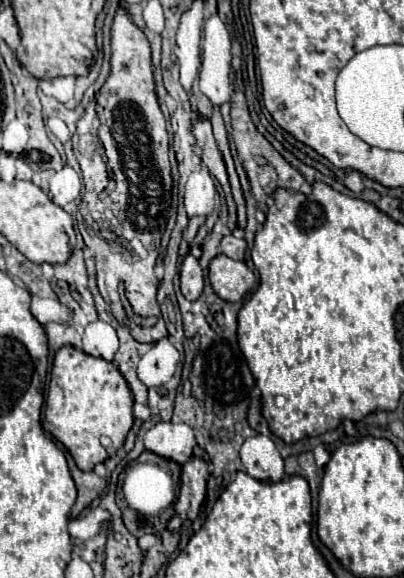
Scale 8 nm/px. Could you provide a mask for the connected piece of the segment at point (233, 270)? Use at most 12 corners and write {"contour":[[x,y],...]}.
{"contour":[[219,253],[209,281],[223,301],[241,301],[257,287],[243,263]]}

